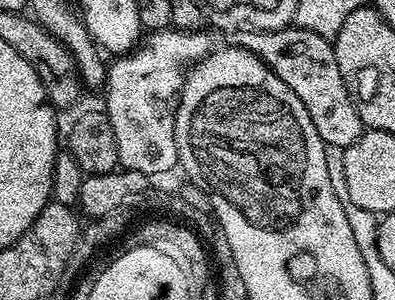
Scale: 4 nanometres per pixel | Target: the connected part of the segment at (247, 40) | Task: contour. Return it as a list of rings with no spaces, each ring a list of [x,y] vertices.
[[[288,25],[279,31],[240,31],[237,43],[253,52],[274,75],[289,85],[289,89],[293,89],[293,93],[297,93],[328,148],[348,147],[363,136],[365,128],[341,77],[332,40],[309,29]]]

